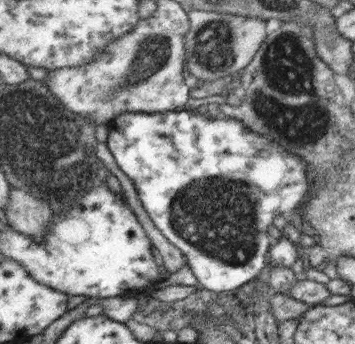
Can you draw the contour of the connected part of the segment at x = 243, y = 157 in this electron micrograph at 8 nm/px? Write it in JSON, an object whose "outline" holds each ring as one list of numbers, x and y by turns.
{"outline":[[185,109,166,111,162,113,123,113,109,123,108,149,112,153,118,167,132,179,137,194,146,213,154,222,154,225,163,233,164,237,174,244,187,259,197,277,198,286,209,289,217,294,220,291,232,291,238,289,244,283,252,281,266,270,268,264,269,249,273,239,268,235,268,227,272,225,276,215,289,216,300,205,308,191,306,181,307,163,297,155,286,152,277,141,272,141,264,134,250,131,241,121,231,117,208,118,201,114,194,114]]}

